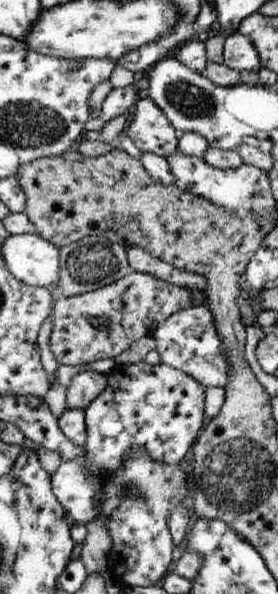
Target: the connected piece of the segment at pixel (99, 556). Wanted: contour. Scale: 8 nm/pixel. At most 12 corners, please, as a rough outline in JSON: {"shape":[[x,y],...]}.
{"shape":[[111,514],[84,523],[79,558],[88,575],[107,570]]}

